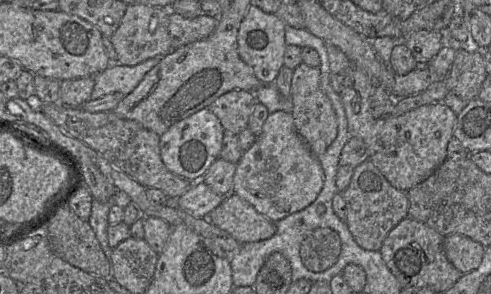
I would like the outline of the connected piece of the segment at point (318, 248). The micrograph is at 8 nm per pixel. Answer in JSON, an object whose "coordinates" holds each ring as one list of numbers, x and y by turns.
{"coordinates":[[327,227,313,230,300,246,302,263,312,272,323,272,332,267,337,262,340,253,339,234]]}

